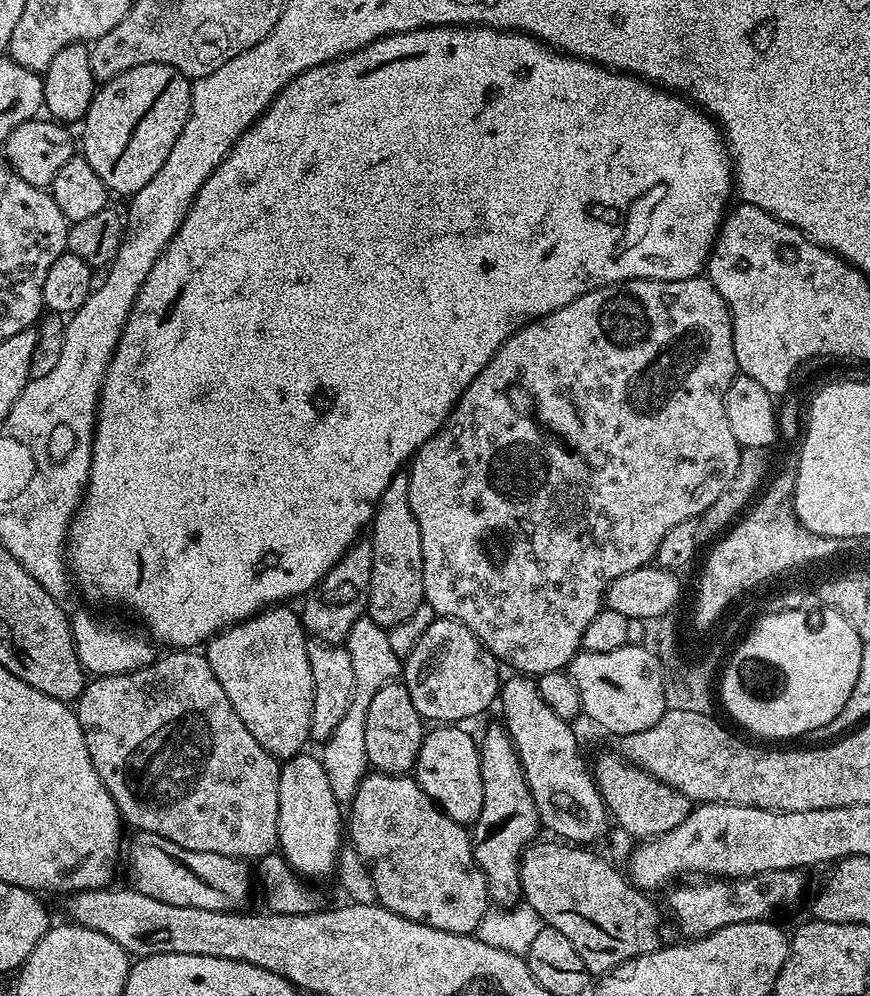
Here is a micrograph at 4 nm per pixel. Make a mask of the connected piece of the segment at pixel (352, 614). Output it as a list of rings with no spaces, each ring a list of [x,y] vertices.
[[[368,538],[357,539],[346,554],[320,580],[320,583],[303,597],[304,609],[298,615],[304,623],[305,633],[326,644],[343,645],[354,622],[365,615],[370,594],[370,570],[374,570],[374,550]]]

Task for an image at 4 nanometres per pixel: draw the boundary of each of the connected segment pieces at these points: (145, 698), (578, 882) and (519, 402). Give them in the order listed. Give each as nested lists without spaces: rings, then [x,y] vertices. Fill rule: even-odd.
[[[168,650],[165,653],[165,656],[163,653],[145,668],[126,674],[98,676],[85,683],[84,693],[75,701],[74,711],[78,718],[78,726],[82,726],[86,750],[90,750],[90,762],[98,778],[102,778],[106,790],[110,790],[125,825],[133,824],[133,829],[158,834],[170,842],[178,842],[178,846],[186,850],[202,850],[206,854],[226,854],[230,858],[245,862],[259,861],[261,856],[268,856],[277,851],[279,845],[278,786],[281,761],[271,756],[262,746],[258,746],[254,734],[250,734],[242,718],[234,714],[234,706],[230,706],[226,690],[222,690],[218,678],[214,678],[214,670],[210,670],[210,662],[203,651]]]
[[[567,842],[540,843],[529,844],[520,860],[523,903],[530,905],[547,927],[566,934],[566,938],[574,942],[574,950],[578,950],[578,958],[582,958],[590,974],[610,972],[630,958],[650,954],[661,947],[659,910],[652,905],[652,900],[648,897],[651,895],[633,886],[621,869],[619,872],[606,857],[591,852],[593,849],[588,846],[573,846]]]
[[[703,275],[691,276],[685,280],[623,280],[617,284],[607,284],[601,288],[590,290],[574,302],[562,306],[562,310],[554,310],[545,316],[539,316],[536,320],[531,320],[525,328],[518,329],[511,338],[500,347],[486,362],[486,366],[466,386],[460,401],[452,407],[452,413],[446,418],[446,422],[433,436],[423,444],[410,461],[407,469],[408,497],[410,498],[410,510],[418,522],[418,534],[422,534],[422,570],[424,571],[424,599],[428,605],[435,610],[437,617],[445,620],[457,620],[466,626],[484,644],[486,650],[490,650],[501,665],[509,664],[512,670],[525,676],[539,678],[547,672],[558,672],[567,669],[576,653],[581,651],[586,626],[594,622],[594,616],[601,608],[605,607],[604,594],[607,588],[616,578],[620,578],[630,571],[651,565],[656,559],[658,545],[662,543],[662,538],[678,522],[686,522],[693,518],[699,518],[708,507],[711,506],[724,490],[730,485],[730,480],[734,478],[739,468],[741,454],[740,443],[734,438],[730,431],[730,421],[726,418],[726,390],[730,390],[730,382],[738,375],[736,359],[734,358],[734,334],[732,333],[732,311],[726,306],[722,294]]]

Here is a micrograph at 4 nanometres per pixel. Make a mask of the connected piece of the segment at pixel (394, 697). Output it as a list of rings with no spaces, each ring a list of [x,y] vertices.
[[[402,682],[382,686],[370,701],[370,710],[366,710],[366,758],[369,765],[375,771],[391,776],[411,773],[426,735],[425,724],[424,717],[414,710],[414,702],[410,702],[410,690],[406,690]]]

